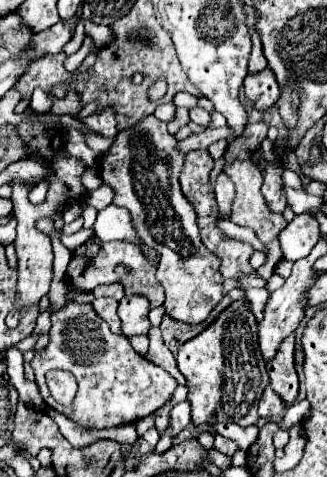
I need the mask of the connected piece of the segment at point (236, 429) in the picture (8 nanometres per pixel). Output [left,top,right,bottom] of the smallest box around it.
[212,423,258,449]

